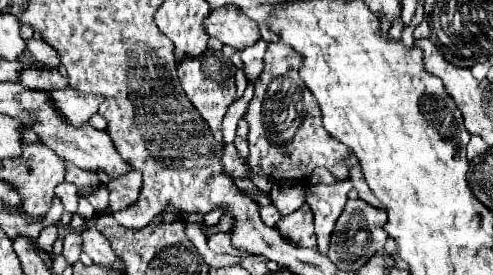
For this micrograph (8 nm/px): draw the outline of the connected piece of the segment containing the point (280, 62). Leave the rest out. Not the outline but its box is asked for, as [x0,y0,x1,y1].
[222,42,352,182]

